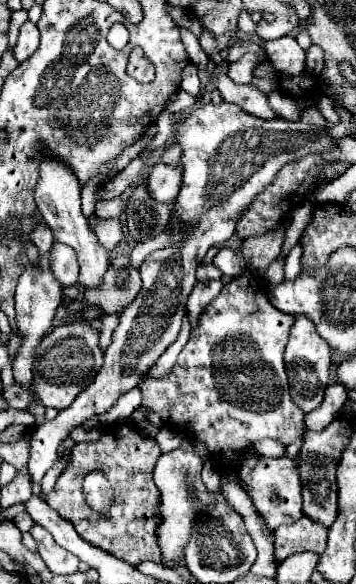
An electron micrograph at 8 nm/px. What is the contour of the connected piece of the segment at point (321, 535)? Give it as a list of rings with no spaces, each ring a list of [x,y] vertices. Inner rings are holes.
[[[301,517],[293,525],[275,529],[275,559],[281,563],[289,555],[311,551],[321,555],[327,546],[328,528],[309,517]]]

